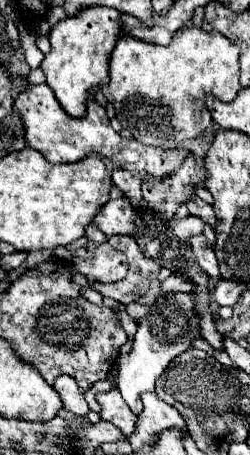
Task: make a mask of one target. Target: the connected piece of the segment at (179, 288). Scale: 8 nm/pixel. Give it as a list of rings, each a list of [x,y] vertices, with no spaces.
[[[171,274],[165,282],[161,282],[161,290],[163,294],[169,294],[169,292],[193,292],[195,286],[185,280],[181,274]]]

